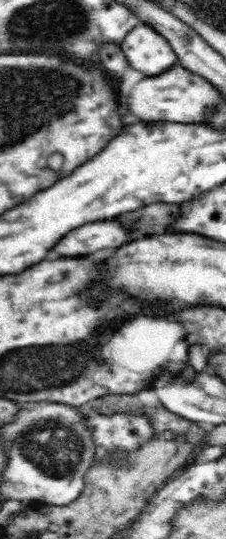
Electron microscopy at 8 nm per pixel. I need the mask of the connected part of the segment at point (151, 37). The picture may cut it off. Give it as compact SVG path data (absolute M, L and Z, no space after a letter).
M145 23L136 25L121 42L121 49L133 69L143 71L145 75L160 75L179 60L165 37L149 27Z

